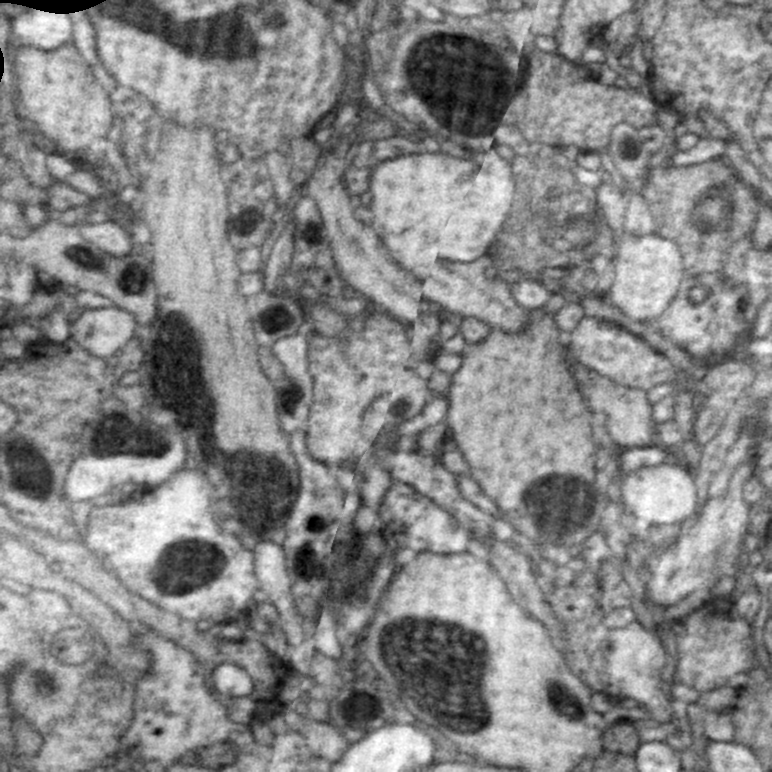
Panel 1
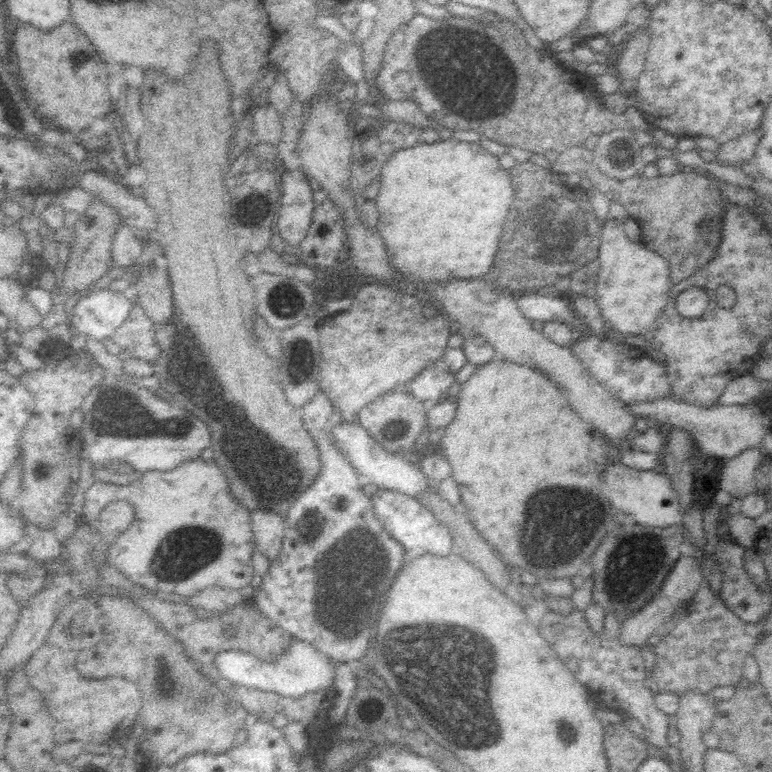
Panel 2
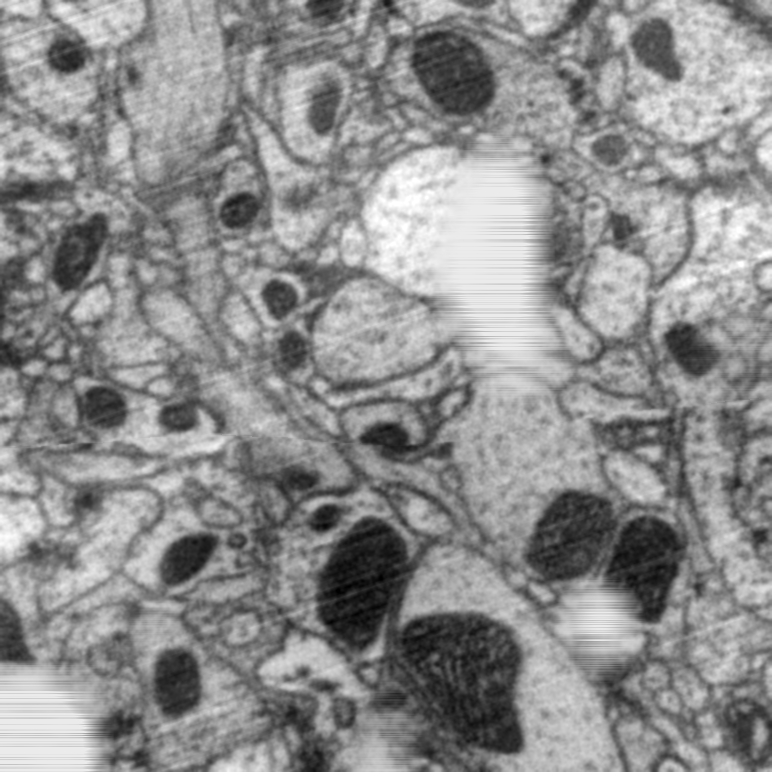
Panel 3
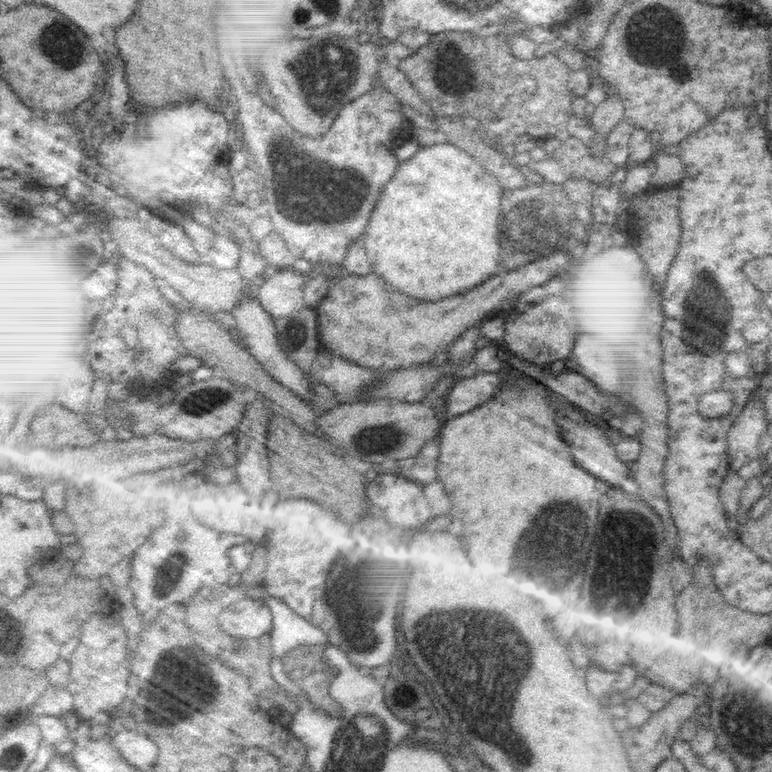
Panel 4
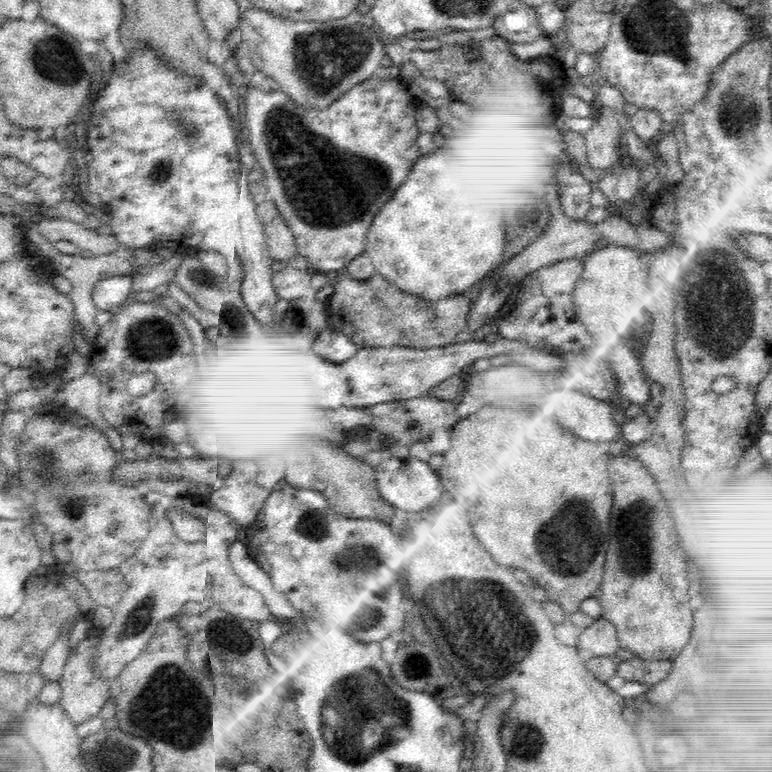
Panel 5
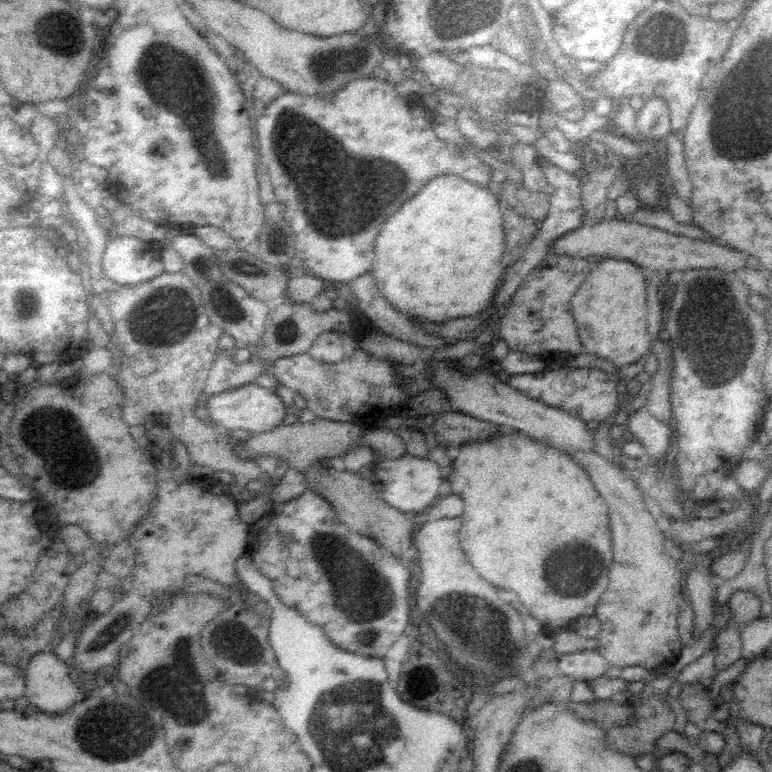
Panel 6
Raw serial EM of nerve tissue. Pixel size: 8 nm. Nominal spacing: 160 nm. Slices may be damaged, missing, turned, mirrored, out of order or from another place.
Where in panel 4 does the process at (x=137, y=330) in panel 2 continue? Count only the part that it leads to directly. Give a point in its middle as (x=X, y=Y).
(x=138, y=305)

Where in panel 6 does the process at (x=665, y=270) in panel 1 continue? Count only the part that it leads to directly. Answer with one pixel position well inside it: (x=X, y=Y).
(x=610, y=310)

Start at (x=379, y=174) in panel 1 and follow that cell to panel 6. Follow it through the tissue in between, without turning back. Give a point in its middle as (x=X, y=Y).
(x=440, y=258)

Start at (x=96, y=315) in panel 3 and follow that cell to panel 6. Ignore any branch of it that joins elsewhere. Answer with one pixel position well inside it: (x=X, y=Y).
(x=130, y=261)

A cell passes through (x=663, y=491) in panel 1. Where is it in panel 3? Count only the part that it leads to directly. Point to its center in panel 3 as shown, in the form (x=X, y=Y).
(x=643, y=486)

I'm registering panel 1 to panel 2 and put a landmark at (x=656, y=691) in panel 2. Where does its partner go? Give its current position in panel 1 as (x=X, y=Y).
(x=661, y=677)

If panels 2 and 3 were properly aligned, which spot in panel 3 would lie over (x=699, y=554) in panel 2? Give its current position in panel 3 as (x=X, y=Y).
(x=709, y=553)

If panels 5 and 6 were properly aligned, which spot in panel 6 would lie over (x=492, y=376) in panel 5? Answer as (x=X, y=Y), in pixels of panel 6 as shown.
(x=497, y=386)

